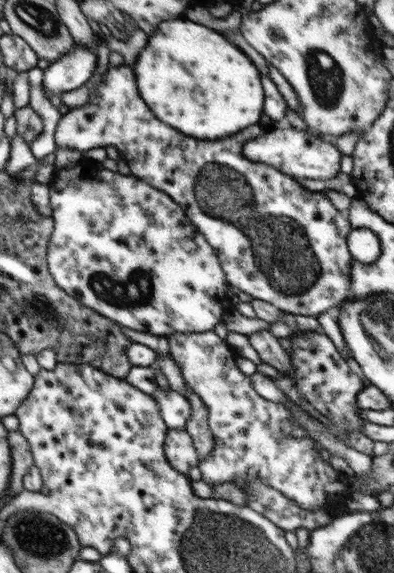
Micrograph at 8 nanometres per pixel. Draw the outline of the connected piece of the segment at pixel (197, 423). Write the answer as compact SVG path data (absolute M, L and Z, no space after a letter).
M186 387L186 398L190 403L191 417L187 420L185 431L192 437L198 456L204 458L211 453L214 439L208 424L208 409L203 400L189 387Z

